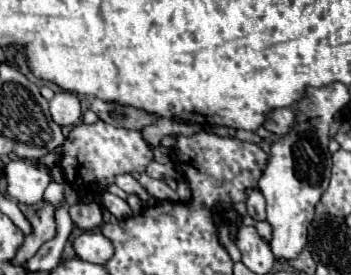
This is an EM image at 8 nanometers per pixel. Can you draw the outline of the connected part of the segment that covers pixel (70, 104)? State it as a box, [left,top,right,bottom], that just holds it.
[49,92,81,128]

